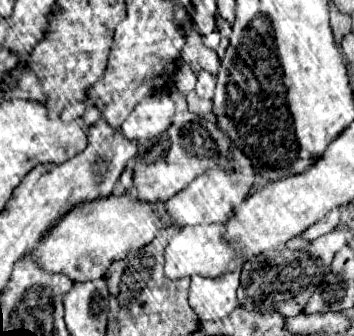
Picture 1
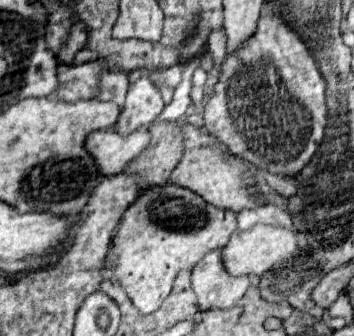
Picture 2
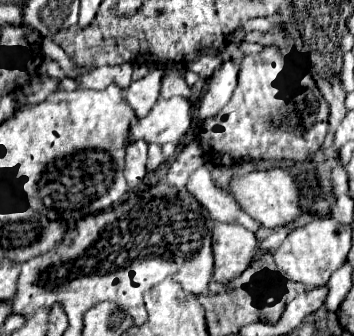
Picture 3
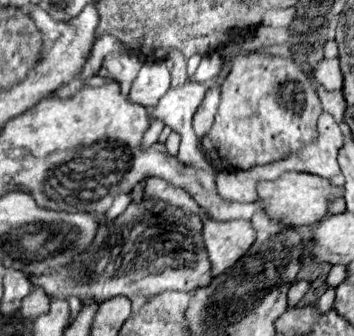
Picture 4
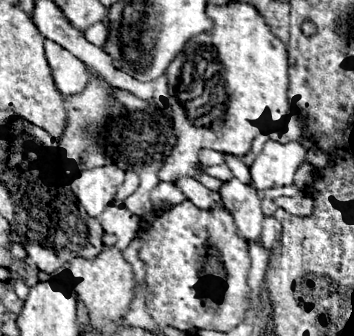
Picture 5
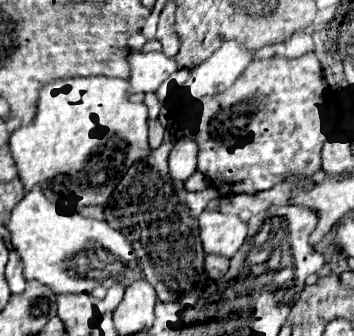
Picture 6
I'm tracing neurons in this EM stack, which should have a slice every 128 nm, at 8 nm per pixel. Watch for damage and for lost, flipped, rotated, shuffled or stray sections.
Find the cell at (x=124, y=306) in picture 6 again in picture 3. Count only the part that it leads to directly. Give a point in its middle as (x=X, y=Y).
(x=102, y=325)

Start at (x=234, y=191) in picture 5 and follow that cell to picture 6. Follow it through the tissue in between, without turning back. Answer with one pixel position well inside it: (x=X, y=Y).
(x=218, y=73)

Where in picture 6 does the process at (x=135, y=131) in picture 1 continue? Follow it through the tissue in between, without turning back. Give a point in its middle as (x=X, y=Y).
(x=149, y=69)

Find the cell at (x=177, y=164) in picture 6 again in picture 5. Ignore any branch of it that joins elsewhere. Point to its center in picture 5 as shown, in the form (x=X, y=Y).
(x=203, y=199)

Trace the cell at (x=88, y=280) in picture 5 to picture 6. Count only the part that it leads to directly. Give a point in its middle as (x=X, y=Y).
(x=336, y=196)

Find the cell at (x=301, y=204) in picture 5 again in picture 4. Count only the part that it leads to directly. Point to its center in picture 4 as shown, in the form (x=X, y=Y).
(x=176, y=62)

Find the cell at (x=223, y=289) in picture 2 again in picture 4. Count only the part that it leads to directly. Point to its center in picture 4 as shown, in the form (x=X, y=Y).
(x=229, y=241)

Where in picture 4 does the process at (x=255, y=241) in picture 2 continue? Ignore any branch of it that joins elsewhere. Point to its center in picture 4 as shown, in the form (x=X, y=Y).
(x=343, y=239)

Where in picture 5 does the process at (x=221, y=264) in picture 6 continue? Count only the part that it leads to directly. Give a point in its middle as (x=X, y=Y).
(x=78, y=147)

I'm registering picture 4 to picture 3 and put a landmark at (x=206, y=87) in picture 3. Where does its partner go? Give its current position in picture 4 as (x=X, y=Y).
(x=208, y=86)

